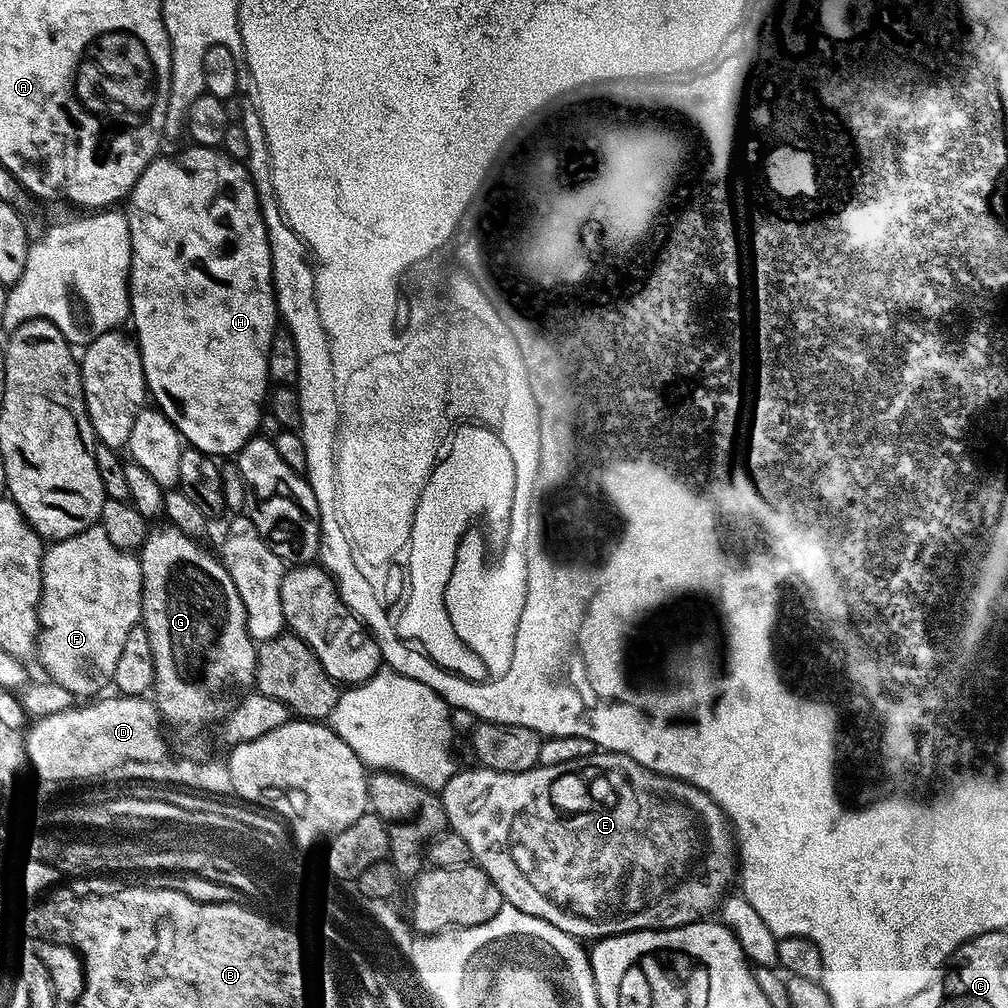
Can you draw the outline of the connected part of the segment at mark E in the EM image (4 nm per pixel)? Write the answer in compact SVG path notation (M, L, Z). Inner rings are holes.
M599 755L582 757L580 760L568 761L562 765L537 766L526 770L522 774L506 774L498 770L490 770L479 766L471 766L465 770L457 771L456 775L450 778L450 782L442 790L444 802L444 813L448 815L448 823L451 831L462 834L466 846L472 848L472 859L498 886L505 904L514 906L522 910L522 914L534 914L534 918L542 918L549 929L562 930L575 938L603 938L605 936L618 936L621 932L642 932L645 930L659 930L662 928L680 928L683 924L695 924L705 914L712 914L717 911L718 905L725 896L729 895L731 886L738 876L738 856L736 842L728 819L721 808L714 803L713 799L707 796L701 788L694 787L693 784L686 783L684 780L676 780L669 776L658 775L651 772L648 768L643 768L640 764L632 764L627 772L620 764L611 764L608 760L599 760ZM518 816L534 816L540 820L540 824L560 824L562 818L578 818L578 822L572 822L572 826L580 826L580 856L572 848L572 858L570 850L566 852L566 896L540 896L535 892L530 882L525 882L514 876L510 867L511 861L508 860L512 848L510 848L510 834L508 834L508 824L516 820Z

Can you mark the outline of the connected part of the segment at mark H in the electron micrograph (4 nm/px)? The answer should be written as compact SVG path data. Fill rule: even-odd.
M188 146L185 152L180 152L177 156L164 155L157 155L156 159L151 160L126 197L130 236L136 236L136 240L156 240L156 268L152 268L152 272L136 272L136 280L128 280L128 290L132 298L130 324L136 327L134 339L144 367L147 395L152 400L156 399L153 400L155 407L164 412L166 418L170 418L170 422L191 447L202 450L210 457L215 457L216 452L225 452L228 455L225 457L232 458L243 444L257 435L262 409L266 404L266 393L270 388L267 354L278 328L278 309L276 293L272 286L272 255L268 245L268 231L260 213L256 187L247 167L241 161L234 159L219 147Z

